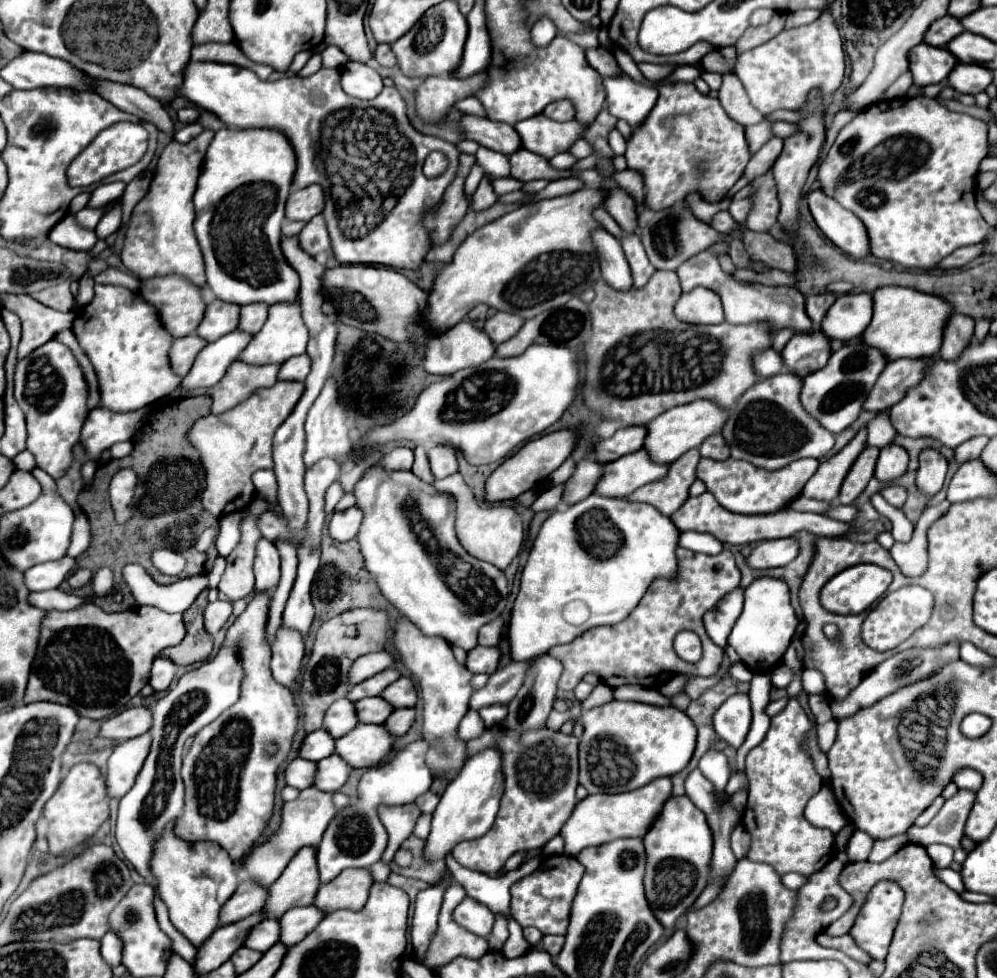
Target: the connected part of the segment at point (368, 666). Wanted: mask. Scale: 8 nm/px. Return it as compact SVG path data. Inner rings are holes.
M387 651L367 653L367 655L359 657L359 659L355 659L355 663L351 665L351 669L349 669L349 673L347 673L349 685L357 685L357 683L373 677L375 673L387 669L391 663L393 663L393 657L391 657Z

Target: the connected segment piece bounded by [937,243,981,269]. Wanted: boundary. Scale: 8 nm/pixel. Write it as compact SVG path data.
M981 243L977 245L969 245L969 247L959 247L955 249L951 255L947 255L939 265L937 269L959 269L963 265L967 265L969 261L973 261L981 251Z

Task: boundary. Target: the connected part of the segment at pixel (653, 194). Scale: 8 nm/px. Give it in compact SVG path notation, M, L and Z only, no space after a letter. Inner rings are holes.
M693 83L661 85L657 105L647 117L647 123L643 123L643 127L637 127L633 131L631 139L627 141L627 151L625 151L627 167L643 175L645 205L651 211L673 207L689 191L699 191L701 199L707 203L719 203L721 199L725 199L725 195L735 185L735 181L743 175L743 169L749 157L751 157L751 151L745 139L745 127L733 121L725 113L719 99L701 95Z

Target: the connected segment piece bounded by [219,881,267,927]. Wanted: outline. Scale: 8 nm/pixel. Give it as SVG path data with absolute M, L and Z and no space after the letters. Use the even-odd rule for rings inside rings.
M251 881L239 883L239 887L231 895L231 899L219 911L219 927L237 923L237 921L261 911L265 899L267 899L265 887L259 887Z

